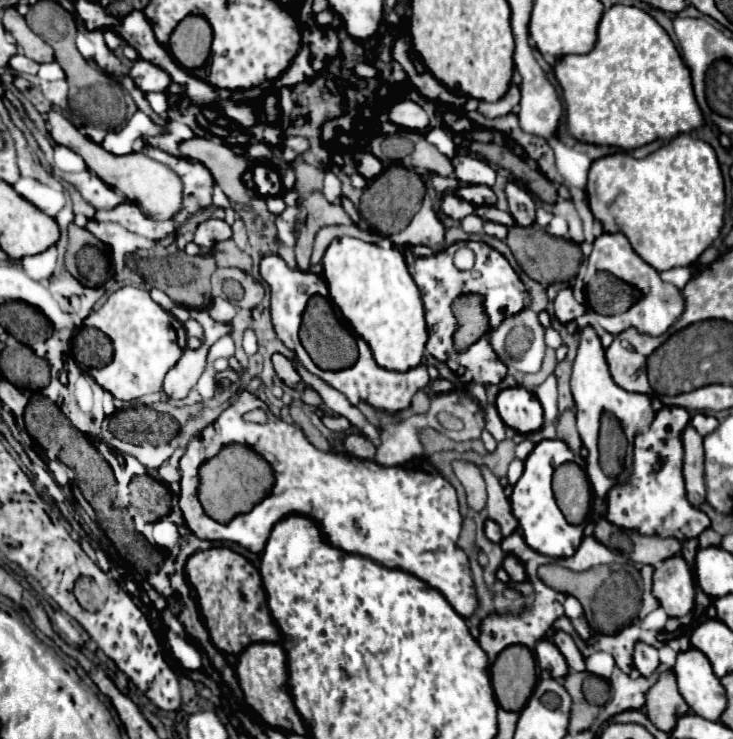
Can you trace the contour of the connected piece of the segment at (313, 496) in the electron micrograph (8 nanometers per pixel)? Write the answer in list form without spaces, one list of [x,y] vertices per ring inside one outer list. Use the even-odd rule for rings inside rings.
[[[241,392],[227,410],[219,414],[219,418],[201,434],[201,438],[193,438],[189,446],[185,448],[185,454],[179,460],[179,470],[181,470],[179,507],[183,513],[183,518],[189,530],[202,540],[217,542],[237,542],[243,548],[251,552],[261,552],[267,544],[271,528],[283,520],[285,516],[297,514],[305,516],[317,522],[323,538],[331,542],[331,546],[349,552],[349,554],[359,554],[365,558],[371,558],[379,562],[381,566],[387,568],[399,568],[405,570],[419,580],[427,582],[431,588],[439,590],[447,602],[455,608],[455,612],[463,618],[471,616],[477,608],[477,596],[473,588],[473,580],[469,574],[469,560],[463,550],[457,548],[457,538],[461,532],[461,514],[459,514],[459,504],[457,504],[457,494],[455,488],[433,468],[427,468],[427,462],[423,460],[423,470],[421,466],[379,466],[377,462],[371,460],[361,460],[349,454],[337,454],[337,452],[321,452],[317,450],[301,432],[301,428],[295,428],[293,424],[283,422],[281,418],[273,416],[269,408],[251,392]],[[261,408],[267,414],[267,424],[251,424],[243,420],[243,414],[249,410]],[[227,444],[247,444],[253,452],[257,452],[261,458],[269,462],[275,474],[275,484],[271,488],[271,494],[263,498],[263,502],[257,502],[251,512],[247,514],[237,514],[231,522],[221,524],[213,518],[209,518],[197,498],[197,486],[199,486],[199,466],[207,462],[211,456],[219,452],[221,446]]]

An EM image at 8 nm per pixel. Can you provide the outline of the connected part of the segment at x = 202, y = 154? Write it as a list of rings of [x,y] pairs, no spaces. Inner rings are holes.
[[[191,138],[179,144],[179,152],[183,158],[191,158],[201,162],[213,176],[215,184],[225,192],[229,202],[239,204],[243,208],[251,206],[251,194],[243,184],[243,174],[247,170],[247,158],[233,154],[225,144],[217,144],[209,138]]]

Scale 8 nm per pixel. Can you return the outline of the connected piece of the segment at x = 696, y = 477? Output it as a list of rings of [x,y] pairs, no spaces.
[[[685,426],[683,442],[683,478],[687,500],[691,506],[705,502],[705,474],[703,474],[703,436],[693,426]]]

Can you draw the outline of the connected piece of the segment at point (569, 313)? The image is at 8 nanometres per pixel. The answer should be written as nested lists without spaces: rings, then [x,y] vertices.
[[[563,288],[557,294],[557,298],[553,300],[553,304],[555,304],[555,316],[557,316],[557,320],[561,324],[567,324],[571,320],[577,320],[579,316],[585,314],[585,308],[573,298],[571,288]]]

